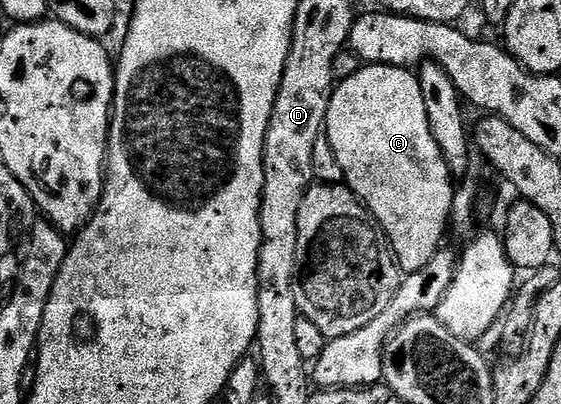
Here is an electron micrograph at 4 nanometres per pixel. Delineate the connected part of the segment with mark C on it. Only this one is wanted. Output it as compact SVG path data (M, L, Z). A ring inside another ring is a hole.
M389 64L361 66L354 78L341 80L333 87L324 119L324 132L344 175L343 183L368 207L388 237L401 273L422 270L422 266L426 266L426 262L430 262L430 258L441 251L444 231L450 228L454 178L438 150L438 142L434 142L434 134L430 134L430 121L426 119L426 102L422 102L419 75L407 68Z

